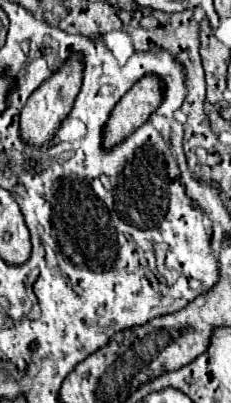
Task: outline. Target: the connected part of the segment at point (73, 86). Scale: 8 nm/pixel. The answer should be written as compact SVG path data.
M72 52L72 56L48 78L34 90L34 94L28 98L22 114L20 114L20 132L22 138L34 146L42 146L48 142L64 122L64 118L70 114L74 98L82 86L82 72L84 72L84 58L80 52Z

